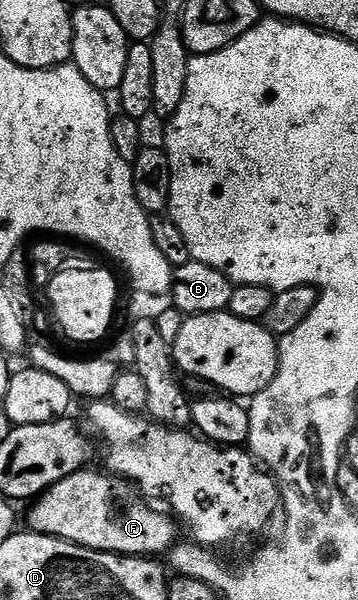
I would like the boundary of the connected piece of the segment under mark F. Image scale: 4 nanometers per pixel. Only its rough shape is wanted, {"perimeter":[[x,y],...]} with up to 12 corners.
{"perimeter":[[75,472],[30,505],[30,531],[155,558],[176,521],[128,481]]}

